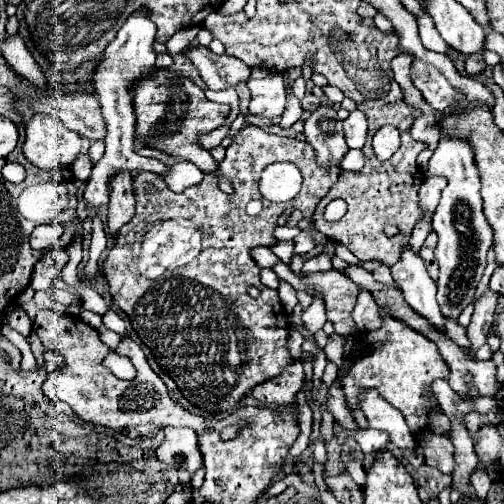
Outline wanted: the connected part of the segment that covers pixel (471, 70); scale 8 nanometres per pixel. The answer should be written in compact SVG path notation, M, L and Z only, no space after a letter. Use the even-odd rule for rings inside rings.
M483 46L481 52L471 54L471 56L465 60L465 72L467 72L469 76L477 76L477 74L481 74L481 72L487 68L487 64L483 64L483 52L485 52L485 50L487 50L487 48Z

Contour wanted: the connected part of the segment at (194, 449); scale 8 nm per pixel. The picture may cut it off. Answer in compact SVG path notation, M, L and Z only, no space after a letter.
M163 428L163 442L157 448L157 458L173 468L195 472L203 466L203 456L193 428Z

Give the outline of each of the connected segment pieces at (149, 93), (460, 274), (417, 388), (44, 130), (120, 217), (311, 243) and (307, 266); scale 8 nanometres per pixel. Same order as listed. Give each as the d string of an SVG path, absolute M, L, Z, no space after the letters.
M173 68L153 70L151 76L141 78L133 88L133 100L137 112L137 140L147 142L149 148L189 160L203 172L217 172L217 162L213 160L211 152L197 146L195 140L223 124L225 116L229 114L227 104L215 104L207 100L205 92L197 84Z
M441 136L435 154L429 160L427 174L439 174L449 180L447 188L441 194L439 206L433 214L433 230L439 236L435 248L435 258L439 262L437 302L445 318L457 320L463 308L473 302L475 288L485 270L487 250L493 242L493 230L483 214L479 170L475 166L473 148L467 140L457 136Z
M381 310L381 314L383 314L383 326L375 332L365 334L365 344L371 348L369 354L357 358L343 380L347 408L357 410L361 390L375 388L381 398L385 398L393 408L397 408L405 416L411 434L417 434L423 428L427 428L429 410L439 406L435 396L423 398L425 388L429 388L439 378L443 380L449 378L449 366L445 364L445 360L437 352L437 346L431 340L427 340L419 332L413 332L407 324L389 318L385 310Z
M35 114L25 132L23 154L41 170L73 166L83 146L83 138L51 114Z
M121 174L117 180L113 180L111 188L111 200L109 200L109 212L107 212L107 224L113 236L119 234L119 230L135 216L135 196L131 186L131 176Z
M306 232L299 234L293 241L295 243L294 254L298 255L305 255L316 246L313 236Z
M329 240L329 242L325 244L325 252L323 252L323 254L317 254L317 256L313 256L313 258L309 258L309 260L303 264L303 270L301 270L301 272L311 274L311 272L325 272L325 270L331 270L333 248L335 248L335 244Z

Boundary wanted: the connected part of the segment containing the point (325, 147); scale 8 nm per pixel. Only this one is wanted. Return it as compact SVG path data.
M319 106L311 112L303 126L303 134L315 148L317 162L321 166L339 164L349 150L343 136L343 122L337 120L333 114L337 114L335 108Z

